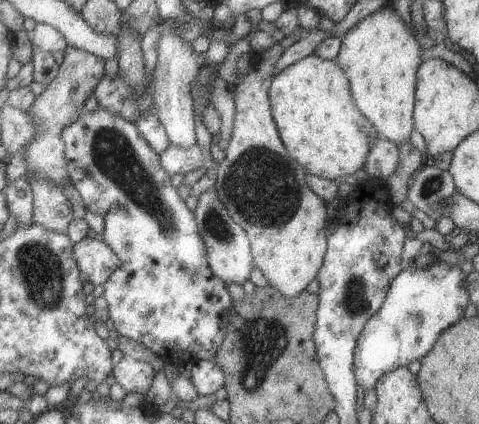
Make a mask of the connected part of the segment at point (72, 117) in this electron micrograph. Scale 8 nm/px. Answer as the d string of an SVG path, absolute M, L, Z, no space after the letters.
M67 47L64 50L64 58L58 65L57 75L39 95L36 95L33 103L24 111L34 127L33 137L24 145L26 173L23 177L26 180L35 175L50 181L59 189L65 183L70 183L61 134L64 127L71 125L85 111L84 101L91 95L103 74L104 59L79 49Z

